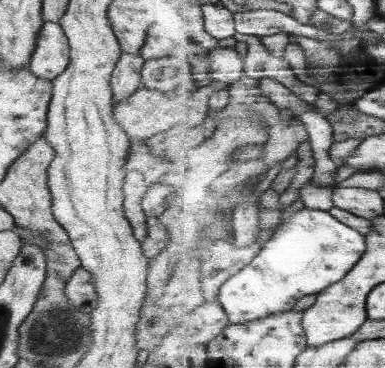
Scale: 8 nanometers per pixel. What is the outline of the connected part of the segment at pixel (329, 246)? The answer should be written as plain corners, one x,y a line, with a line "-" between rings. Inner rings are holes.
304,207
274,232
272,239
252,263
223,285
219,300
229,313
232,324
253,322
275,313
287,312
295,308
305,296
323,293
331,285
348,277
364,258
368,249
368,237
355,227
341,222
329,210

